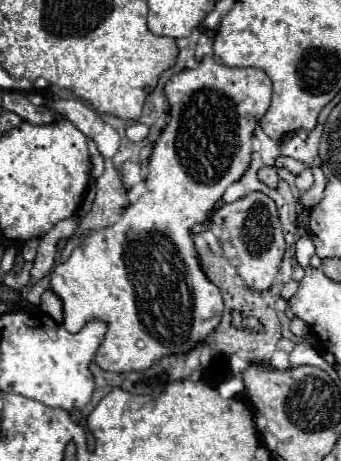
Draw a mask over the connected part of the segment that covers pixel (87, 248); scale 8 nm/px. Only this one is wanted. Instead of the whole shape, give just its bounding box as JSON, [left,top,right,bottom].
[51,57,273,373]

